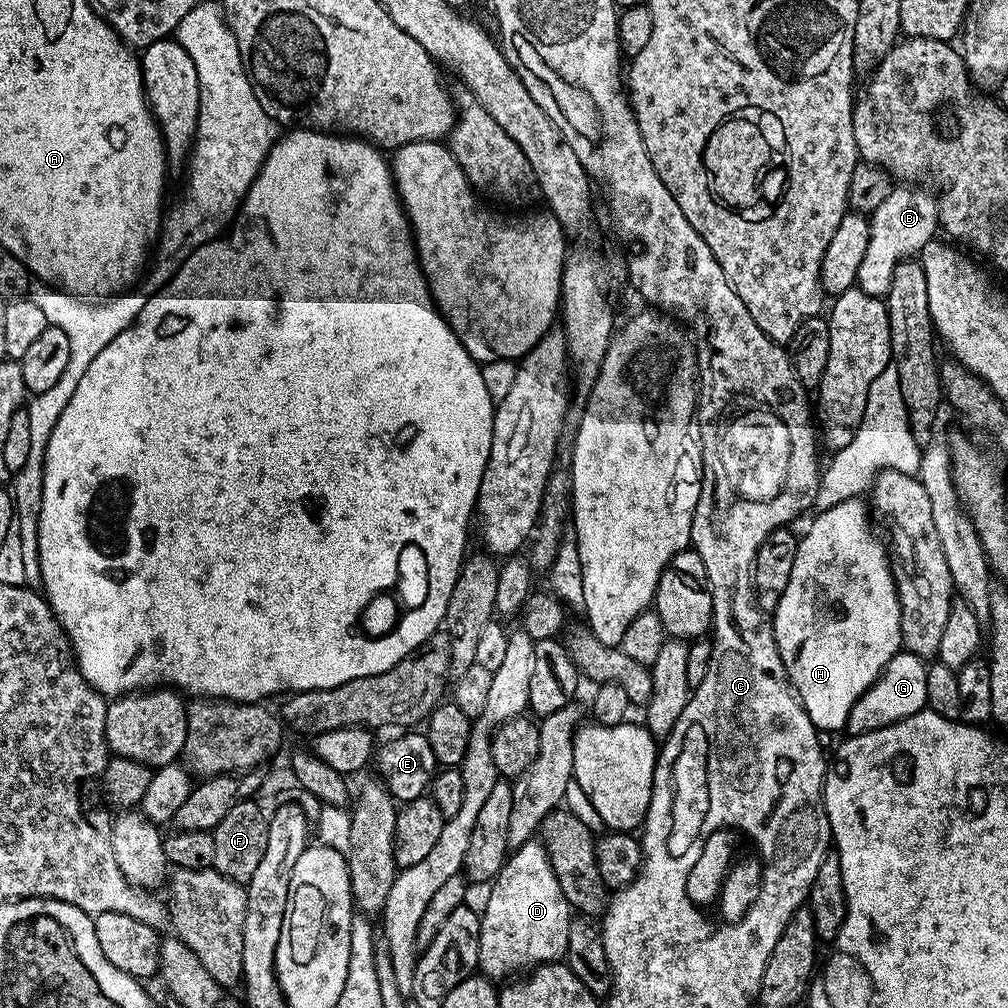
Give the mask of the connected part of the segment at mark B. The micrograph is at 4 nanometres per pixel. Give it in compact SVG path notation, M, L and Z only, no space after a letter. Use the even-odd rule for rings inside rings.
M896 186L892 193L870 214L870 240L866 242L866 254L858 266L856 284L861 291L871 296L887 297L890 278L894 278L894 266L903 260L913 259L938 232L938 200L927 196L916 186Z

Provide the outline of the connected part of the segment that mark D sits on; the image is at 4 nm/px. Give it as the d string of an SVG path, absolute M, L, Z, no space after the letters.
M530 839L520 848L515 849L505 859L499 874L491 881L489 888L492 889L488 892L488 901L485 902L484 908L482 907L480 917L479 971L487 979L504 982L525 970L531 970L541 964L560 962L567 957L574 909L566 902L562 894L562 886L558 886L558 878L552 869L552 857L548 855L547 848L539 839Z

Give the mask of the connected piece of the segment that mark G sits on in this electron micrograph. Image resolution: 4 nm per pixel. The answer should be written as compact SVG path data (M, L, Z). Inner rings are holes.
M907 650L896 653L887 663L879 678L868 687L862 697L851 707L845 729L851 736L860 736L864 732L873 732L874 729L885 728L896 721L923 711L927 707L926 674L927 663L921 656Z

